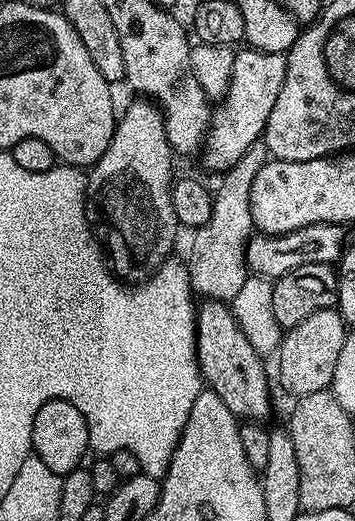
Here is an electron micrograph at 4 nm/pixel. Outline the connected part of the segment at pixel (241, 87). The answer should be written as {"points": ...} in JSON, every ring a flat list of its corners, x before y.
{"points":[[248,47,234,52,231,79,221,105,212,110,209,119,209,132,205,134,203,158,209,169,229,170,238,163,251,143,263,136,267,119,271,119,271,110,275,108,275,99,283,88,283,75,287,75,286,54,268,53]]}

